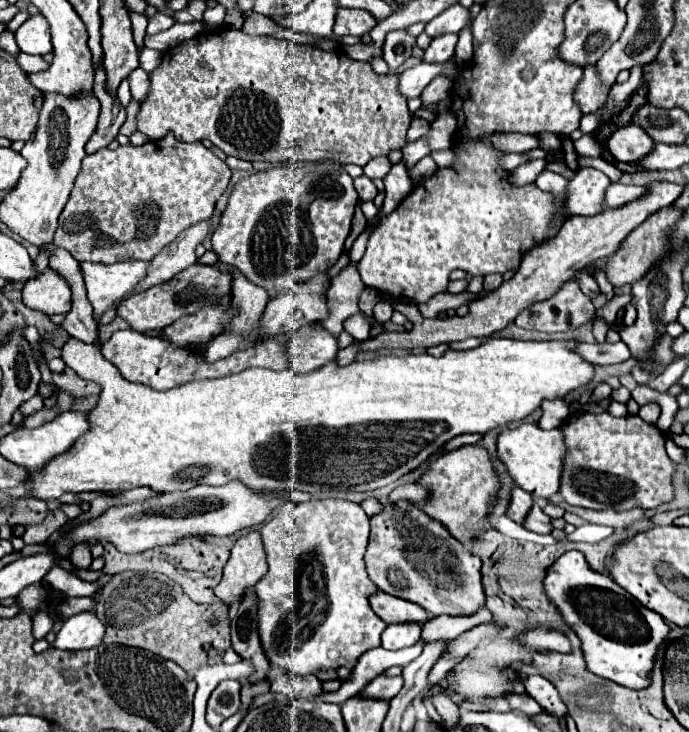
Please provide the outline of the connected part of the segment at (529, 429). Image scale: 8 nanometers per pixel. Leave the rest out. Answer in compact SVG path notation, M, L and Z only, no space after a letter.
M523 423L517 429L507 429L497 437L497 459L505 465L511 479L533 497L549 499L559 491L559 477L563 469L565 443L563 433L557 429L543 431L533 423Z

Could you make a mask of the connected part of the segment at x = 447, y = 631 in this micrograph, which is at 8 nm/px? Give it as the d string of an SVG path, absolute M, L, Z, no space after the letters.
M479 609L477 613L473 613L469 617L447 617L447 615L431 617L429 621L425 621L421 637L427 643L435 641L435 639L455 639L457 635L465 633L467 629L471 629L479 623L485 623L489 619L491 619L491 615L485 609Z

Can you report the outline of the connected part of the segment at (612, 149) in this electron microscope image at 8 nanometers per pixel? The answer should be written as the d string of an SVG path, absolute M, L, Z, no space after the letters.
M627 125L611 135L607 149L617 161L631 163L645 157L653 149L653 145L655 143L651 141L651 137L639 125Z

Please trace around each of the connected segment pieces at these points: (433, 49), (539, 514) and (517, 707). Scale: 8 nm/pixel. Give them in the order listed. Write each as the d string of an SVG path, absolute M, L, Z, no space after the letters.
M457 33L435 37L431 45L425 49L423 61L425 63L445 63L455 53L455 43L457 43Z
M535 503L531 509L529 509L529 515L525 517L525 521L523 521L523 527L525 529L529 529L529 531L535 531L535 533L551 533L551 517L547 517L545 513L543 513L543 509Z
M509 693L509 695L503 695L503 699L509 703L511 711L523 711L525 715L537 715L543 711L537 705L537 701L527 693Z

